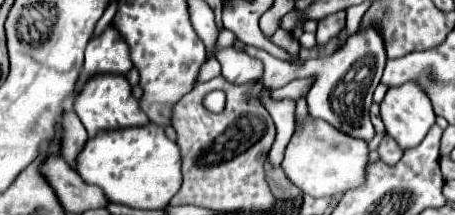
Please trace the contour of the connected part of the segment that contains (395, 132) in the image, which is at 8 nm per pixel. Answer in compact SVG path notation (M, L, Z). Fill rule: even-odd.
M417 84L389 88L381 102L381 118L387 134L401 150L415 148L435 124L435 114L427 94Z

